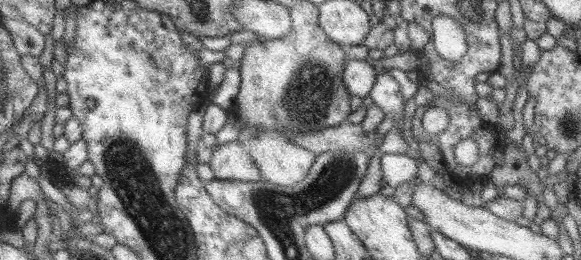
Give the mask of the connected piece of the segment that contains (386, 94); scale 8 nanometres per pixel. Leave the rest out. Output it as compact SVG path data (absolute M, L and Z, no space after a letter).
M376 70L374 85L368 92L372 103L382 111L386 117L393 117L393 127L401 128L400 117L402 117L403 101L396 81L389 71Z

